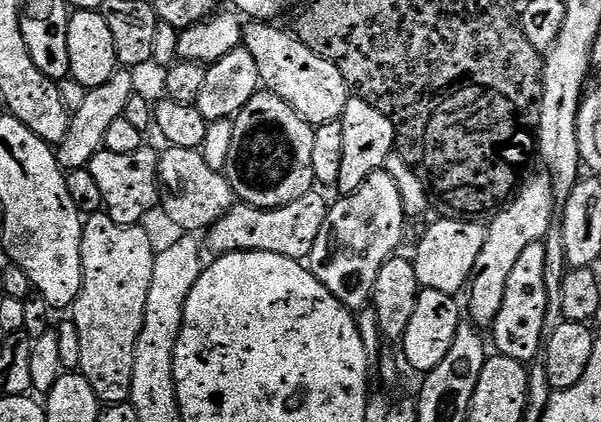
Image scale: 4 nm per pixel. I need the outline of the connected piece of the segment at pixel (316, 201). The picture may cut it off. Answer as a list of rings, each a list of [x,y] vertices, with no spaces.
[[[319,192],[302,195],[302,199],[294,199],[294,203],[286,203],[277,209],[259,209],[253,205],[237,203],[207,230],[207,248],[209,245],[216,255],[266,251],[303,262],[310,255],[314,239],[318,239],[318,231],[322,231],[322,223],[326,223],[330,208],[329,198],[324,198]]]

